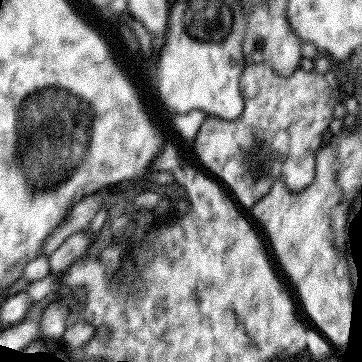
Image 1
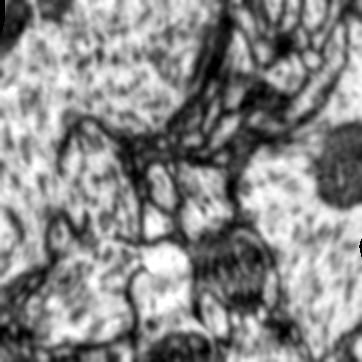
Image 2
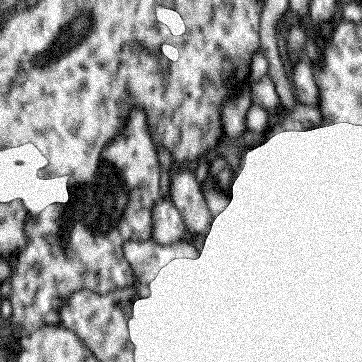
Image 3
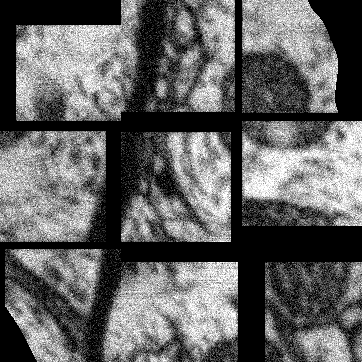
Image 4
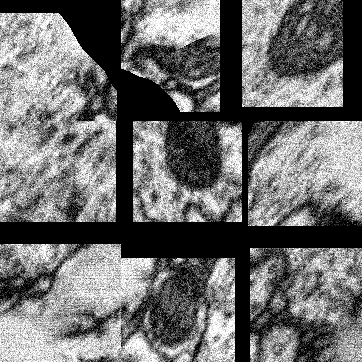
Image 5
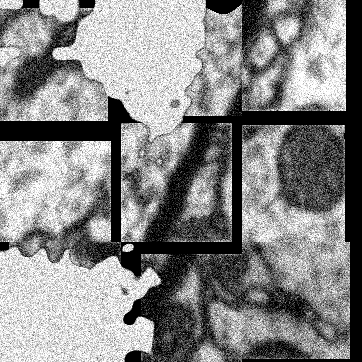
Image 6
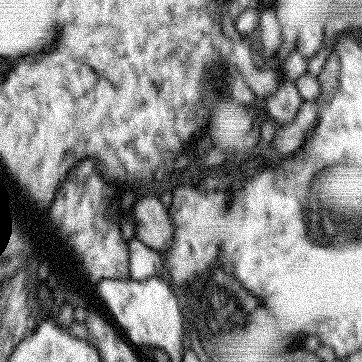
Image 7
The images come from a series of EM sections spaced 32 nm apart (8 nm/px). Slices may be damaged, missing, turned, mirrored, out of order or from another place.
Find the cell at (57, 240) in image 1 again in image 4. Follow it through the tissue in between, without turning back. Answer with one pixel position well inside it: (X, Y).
(186, 72)

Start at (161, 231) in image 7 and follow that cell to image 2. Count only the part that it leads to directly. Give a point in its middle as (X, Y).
(162, 190)

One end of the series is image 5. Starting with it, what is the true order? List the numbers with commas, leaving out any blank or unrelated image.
5, 3, 4, 6, 1, 7, 2

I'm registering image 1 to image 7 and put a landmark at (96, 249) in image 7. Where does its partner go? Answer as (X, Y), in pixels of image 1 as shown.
(225, 152)

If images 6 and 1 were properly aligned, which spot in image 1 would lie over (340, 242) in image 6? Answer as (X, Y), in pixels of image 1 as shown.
(49, 46)

